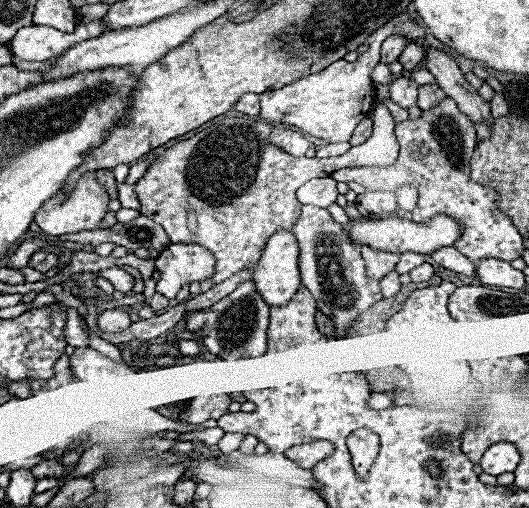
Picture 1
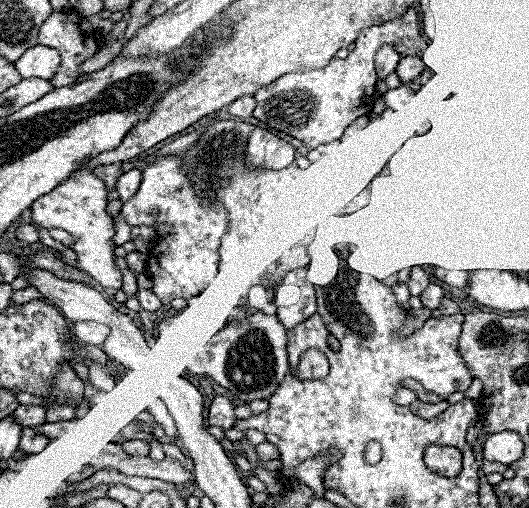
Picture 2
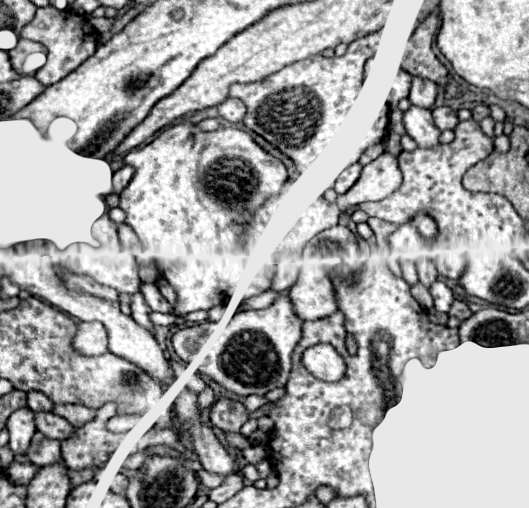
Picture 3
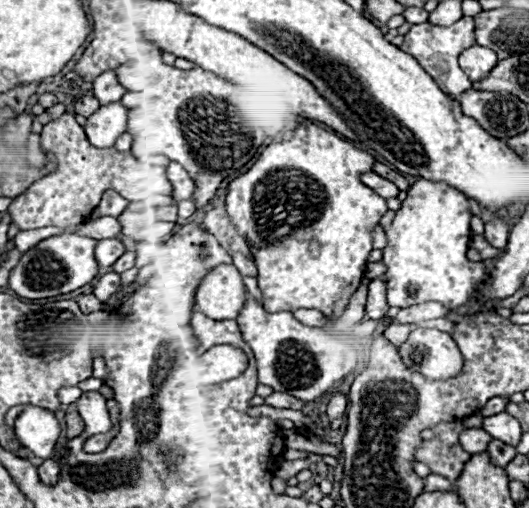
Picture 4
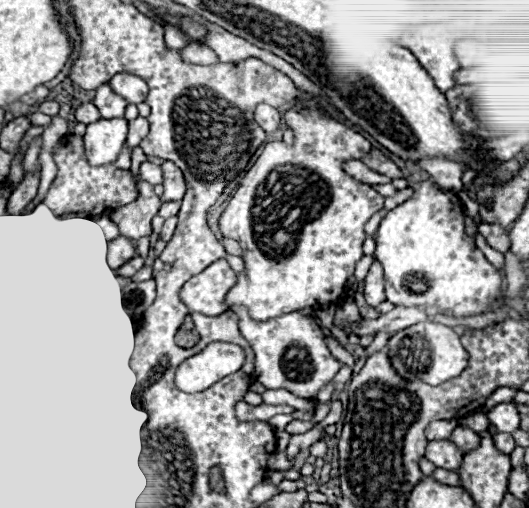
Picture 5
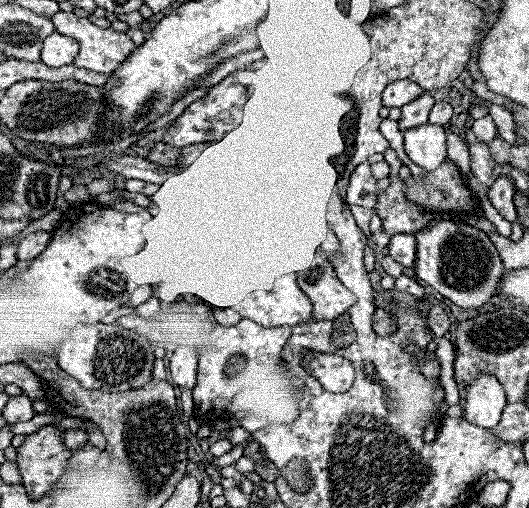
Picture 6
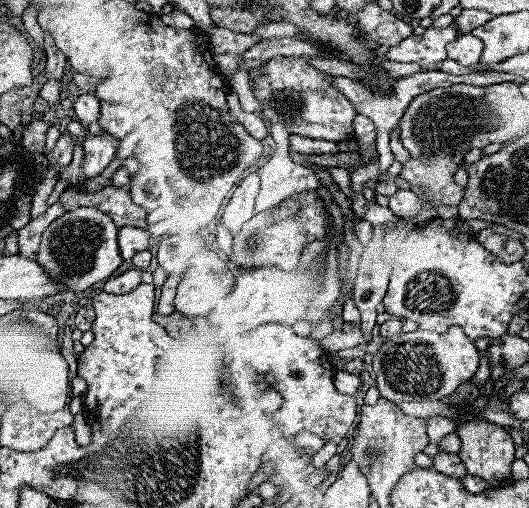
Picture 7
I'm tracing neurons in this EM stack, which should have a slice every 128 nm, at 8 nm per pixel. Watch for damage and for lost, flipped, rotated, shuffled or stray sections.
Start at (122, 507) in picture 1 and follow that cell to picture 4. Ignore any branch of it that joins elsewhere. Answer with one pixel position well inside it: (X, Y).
(435, 483)

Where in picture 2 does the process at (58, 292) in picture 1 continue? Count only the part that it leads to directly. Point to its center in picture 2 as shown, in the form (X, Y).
(27, 295)

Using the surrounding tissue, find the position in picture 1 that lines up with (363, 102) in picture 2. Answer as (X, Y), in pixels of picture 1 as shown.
(370, 103)

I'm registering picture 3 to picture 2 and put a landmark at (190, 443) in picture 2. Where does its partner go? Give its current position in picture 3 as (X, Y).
(193, 436)

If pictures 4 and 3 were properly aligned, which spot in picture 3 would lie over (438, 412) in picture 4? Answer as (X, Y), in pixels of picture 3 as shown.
(91, 402)

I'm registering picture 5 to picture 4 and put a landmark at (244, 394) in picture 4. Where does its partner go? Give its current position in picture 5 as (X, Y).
(243, 389)

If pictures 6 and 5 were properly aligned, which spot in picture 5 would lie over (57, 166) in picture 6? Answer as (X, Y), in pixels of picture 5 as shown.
(471, 166)

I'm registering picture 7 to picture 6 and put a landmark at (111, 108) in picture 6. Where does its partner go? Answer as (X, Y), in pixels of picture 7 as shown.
(419, 113)

